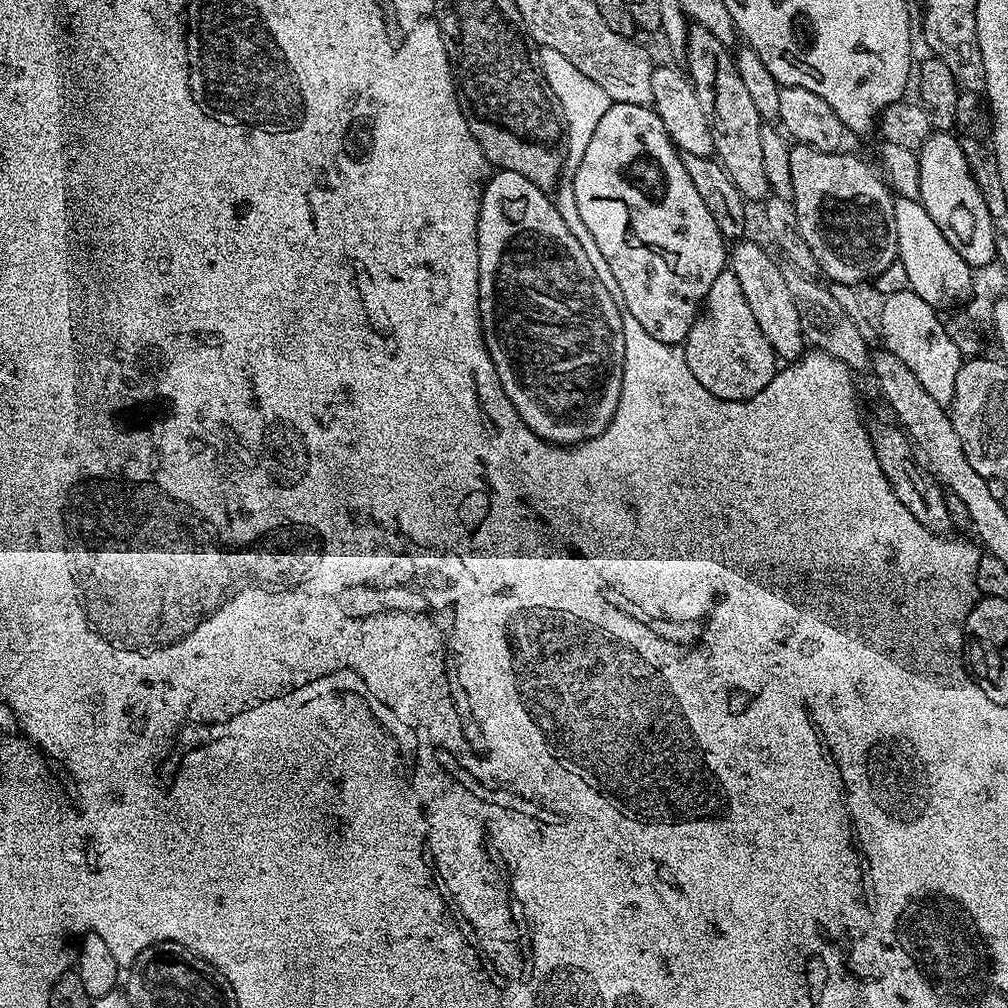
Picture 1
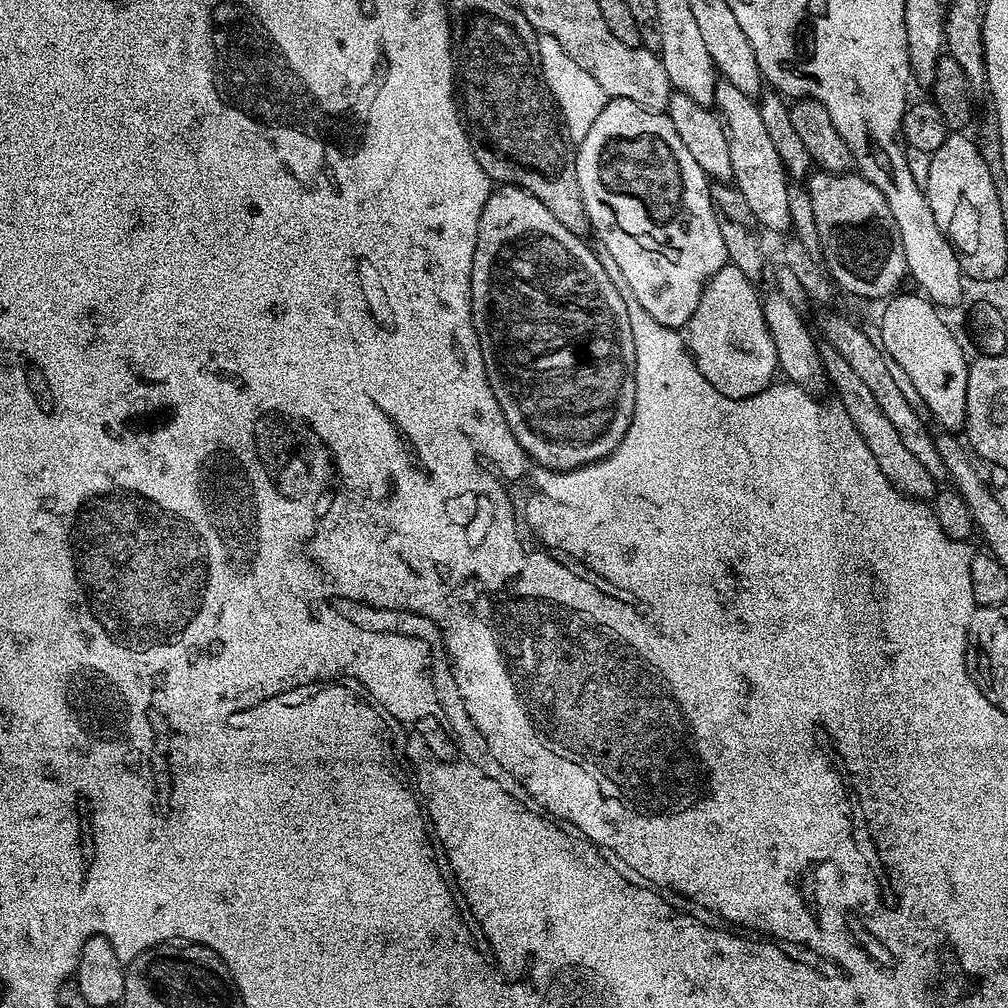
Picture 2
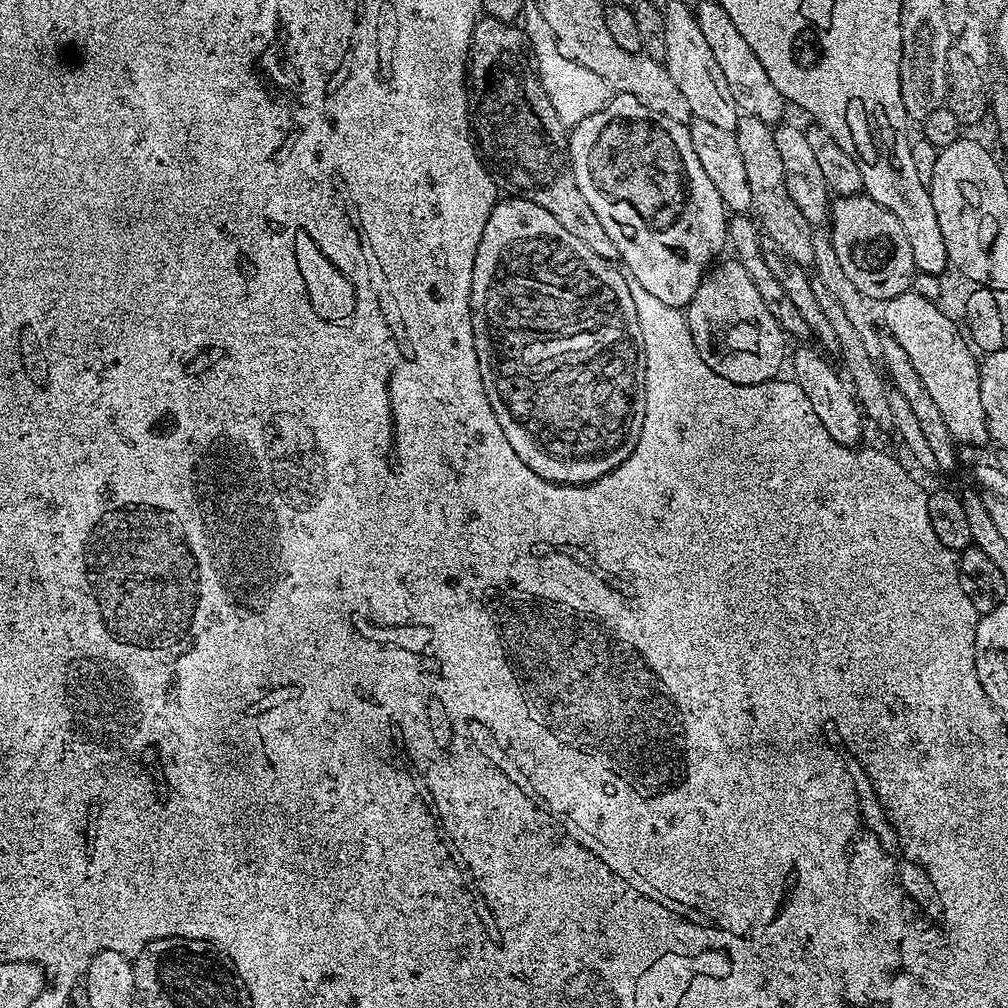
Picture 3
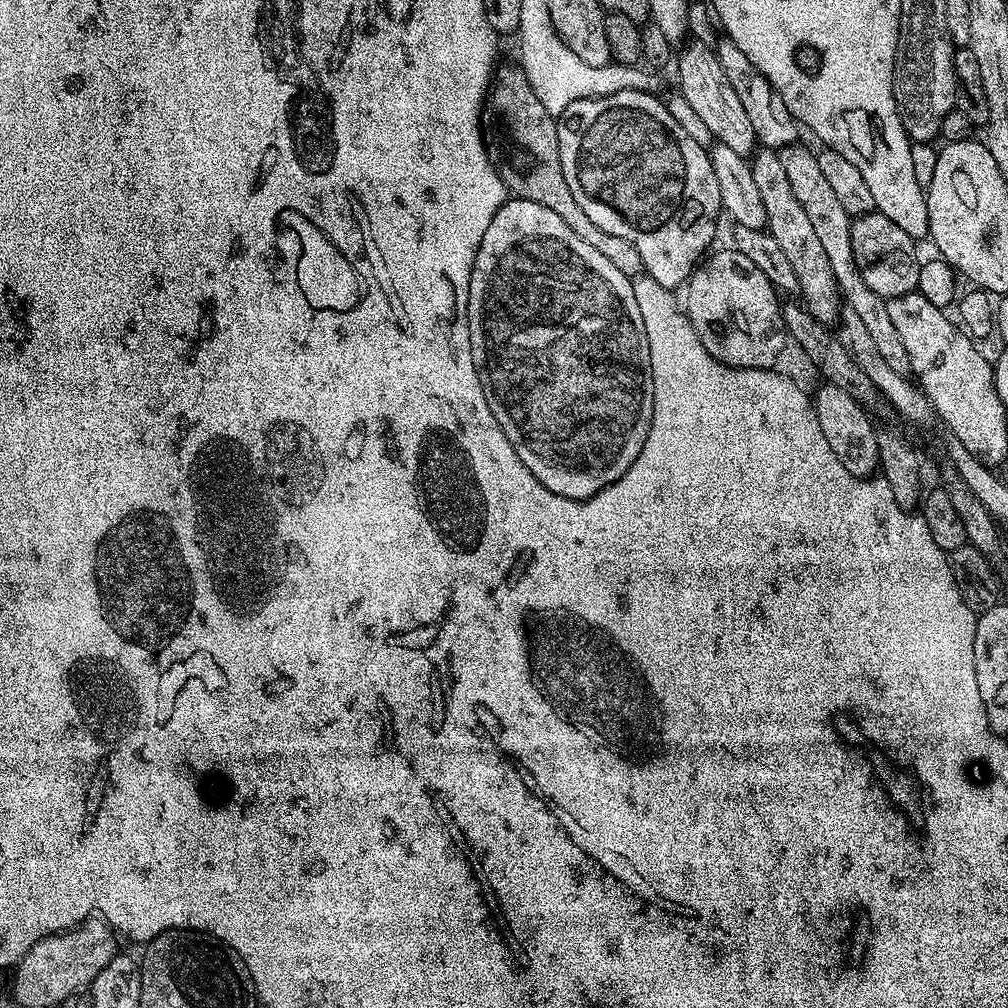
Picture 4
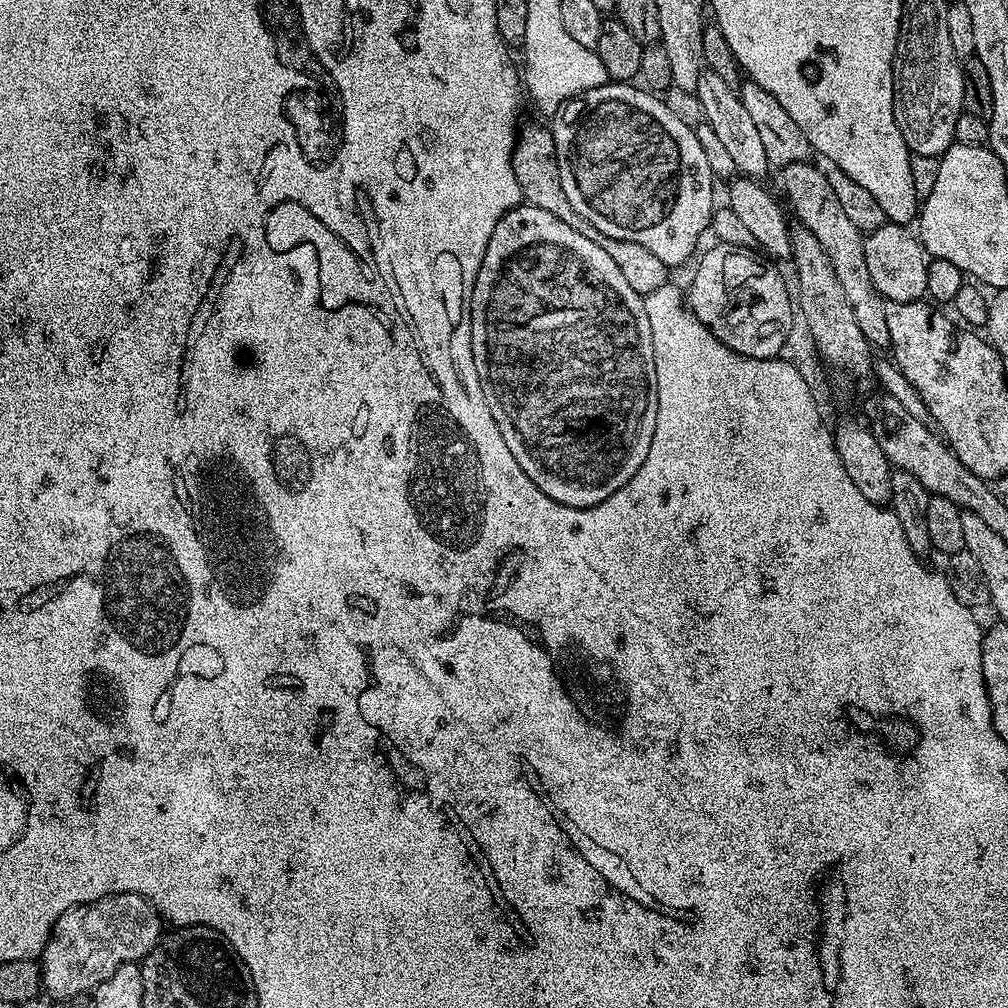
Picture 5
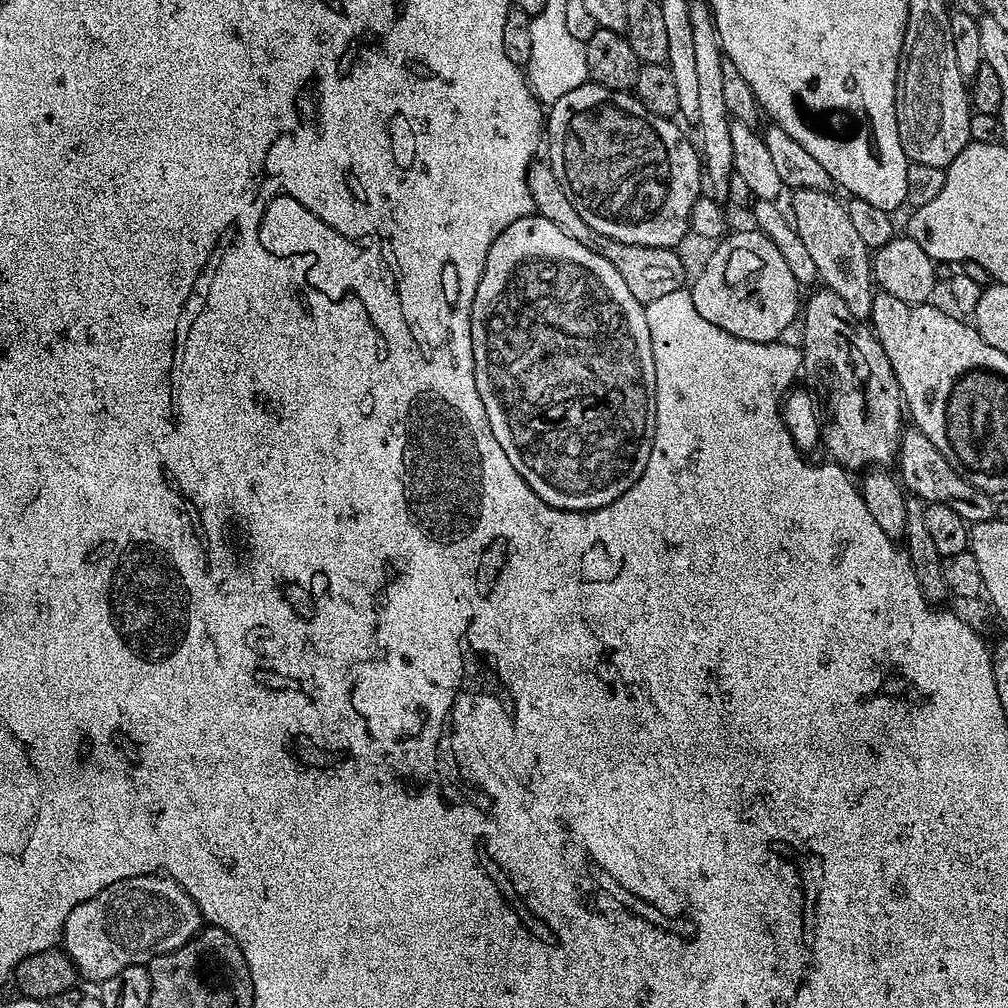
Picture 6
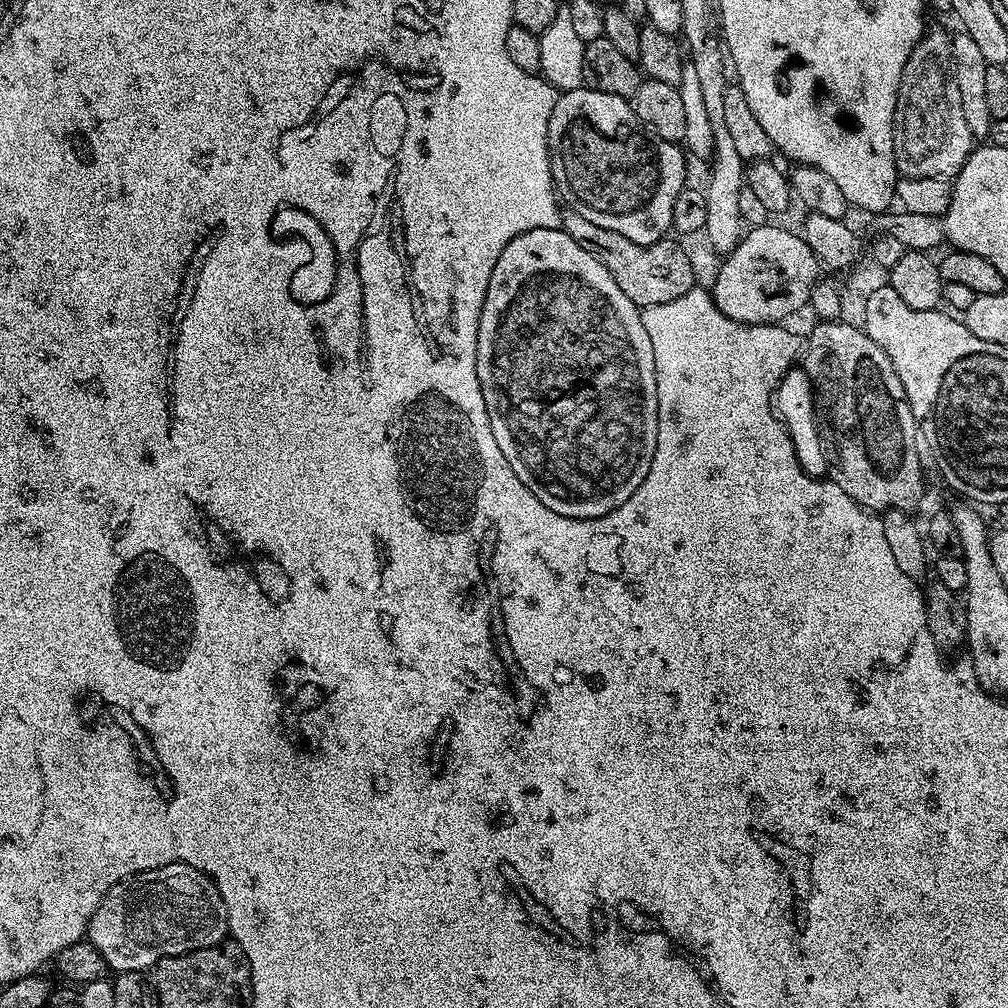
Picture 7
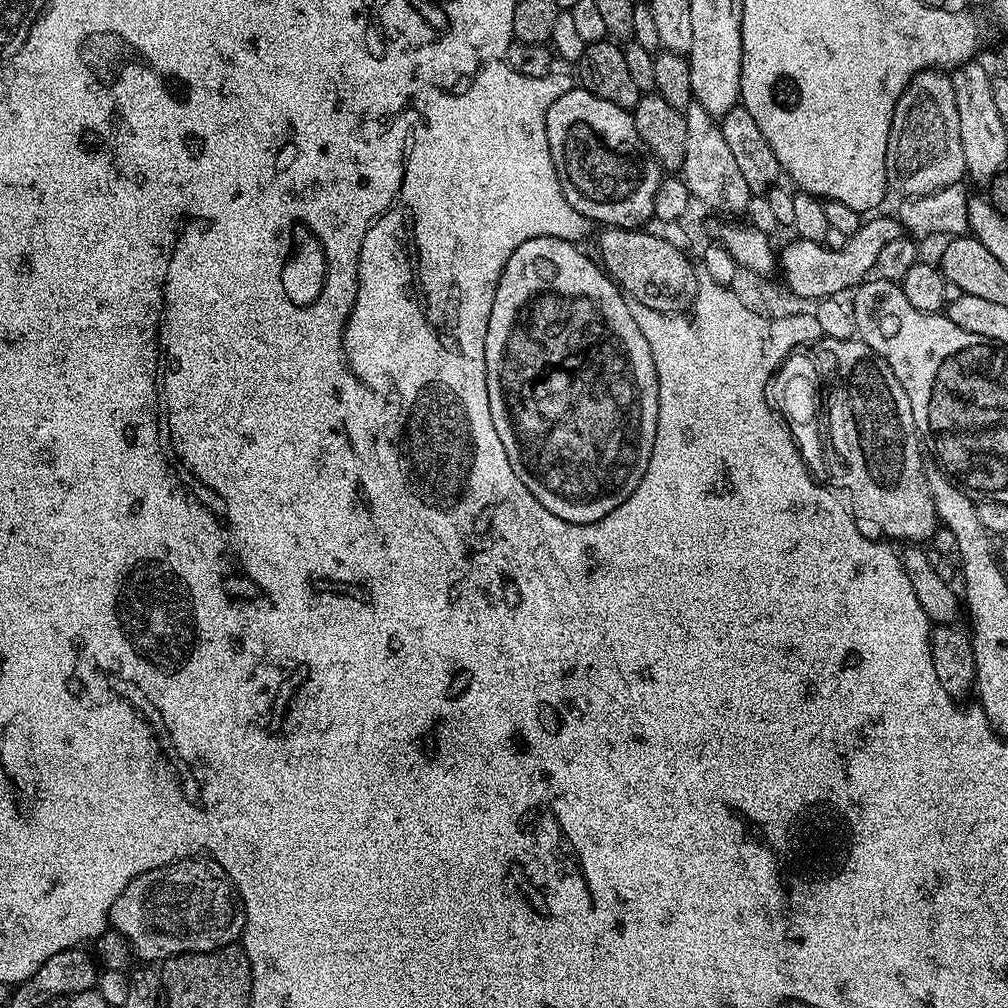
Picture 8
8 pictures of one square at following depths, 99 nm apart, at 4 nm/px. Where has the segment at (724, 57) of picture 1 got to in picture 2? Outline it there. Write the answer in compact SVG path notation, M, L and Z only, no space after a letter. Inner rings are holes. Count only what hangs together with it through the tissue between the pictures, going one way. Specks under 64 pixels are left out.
M723 78L716 81L714 98L714 111L720 117L726 143L730 146L730 166L736 189L742 194L742 198L746 198L750 210L754 210L757 225L765 229L768 227L772 232L787 233L792 227L788 197L790 178L784 171L782 158L778 158L778 150L774 150L774 142L762 122L759 103L753 97L742 94L738 86L732 86Z

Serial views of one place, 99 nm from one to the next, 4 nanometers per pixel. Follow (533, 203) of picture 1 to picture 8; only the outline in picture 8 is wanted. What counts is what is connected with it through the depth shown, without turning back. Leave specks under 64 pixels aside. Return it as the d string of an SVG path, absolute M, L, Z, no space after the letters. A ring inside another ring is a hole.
M543 236L522 242L522 246L518 246L518 250L514 250L514 254L510 254L510 258L502 270L502 278L494 290L494 302L490 306L490 326L486 326L486 390L490 394L490 418L494 418L494 430L498 430L498 438L502 438L502 446L506 446L506 458L510 458L510 466L514 466L514 474L518 474L522 486L526 486L526 490L530 490L530 494L534 494L534 498L538 498L538 502L542 502L542 506L546 506L546 510L550 510L550 514L554 514L566 522L595 524L603 516L610 514L610 510L619 506L636 489L638 482L642 482L642 478L646 474L646 466L650 462L650 454L658 426L658 374L654 370L654 358L650 354L650 342L646 342L642 330L638 330L638 322L634 322L634 314L630 314L630 303L620 285L604 271L603 267L593 257L592 261L586 253L579 252L576 248L579 247L571 240L559 240L553 236Z

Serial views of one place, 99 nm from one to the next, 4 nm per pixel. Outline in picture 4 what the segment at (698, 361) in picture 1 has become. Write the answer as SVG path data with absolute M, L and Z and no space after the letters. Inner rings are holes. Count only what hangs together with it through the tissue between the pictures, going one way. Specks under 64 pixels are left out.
M735 250L715 252L686 281L688 321L694 326L702 346L706 346L706 350L718 362L731 368L772 368L775 360L784 352L784 340L786 344L784 319L780 313L782 300L779 300L778 289L772 285L770 278L766 278L766 274L762 274L762 270L758 270L754 262L750 262L750 258L746 258L746 254Z

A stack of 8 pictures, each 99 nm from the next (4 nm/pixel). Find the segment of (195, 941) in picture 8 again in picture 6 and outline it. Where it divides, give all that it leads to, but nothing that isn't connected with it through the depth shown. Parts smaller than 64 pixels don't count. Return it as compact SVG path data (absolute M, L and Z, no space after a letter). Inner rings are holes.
M163 874L135 876L114 882L94 898L74 906L64 923L62 949L83 979L103 982L126 966L147 966L155 956L178 950L201 928L198 906L180 883Z

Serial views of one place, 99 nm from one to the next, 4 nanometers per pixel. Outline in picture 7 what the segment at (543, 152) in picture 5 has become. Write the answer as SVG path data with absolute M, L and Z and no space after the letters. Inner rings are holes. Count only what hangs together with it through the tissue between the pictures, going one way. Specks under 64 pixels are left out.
M571 210L563 213L562 227L566 234L570 234L570 238L574 238L574 242L578 242L578 246L582 246L582 250L586 250L586 254L594 254L594 258L598 258L598 262L602 262L602 266L610 270L614 282L618 282L618 290L622 290L626 298L636 301L637 305L647 306L670 302L674 298L689 295L693 291L692 283L696 280L696 272L692 269L692 260L684 253L683 246L675 244L672 238L665 238L653 244L635 244L630 242L630 238L622 238L622 234L614 230L606 230L602 226L594 226L594 222L586 222L582 214Z

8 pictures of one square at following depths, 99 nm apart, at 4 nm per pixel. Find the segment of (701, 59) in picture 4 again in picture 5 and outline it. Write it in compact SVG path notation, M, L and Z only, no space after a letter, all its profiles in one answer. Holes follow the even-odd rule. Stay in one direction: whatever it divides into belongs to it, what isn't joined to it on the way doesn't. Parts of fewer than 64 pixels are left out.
M705 70L698 78L694 96L695 99L700 99L700 108L704 111L703 119L712 127L714 134L718 134L722 147L729 152L731 160L734 161L737 173L744 178L764 178L764 175L770 172L766 149L758 135L758 129L754 127L754 121L740 100L739 91L722 78L718 78L718 74Z

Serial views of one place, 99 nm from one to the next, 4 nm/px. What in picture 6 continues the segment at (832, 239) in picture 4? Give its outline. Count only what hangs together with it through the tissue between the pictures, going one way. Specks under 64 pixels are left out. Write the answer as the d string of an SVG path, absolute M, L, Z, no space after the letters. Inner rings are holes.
M795 189L791 193L790 219L796 227L798 238L802 238L802 243L814 261L819 283L838 294L838 298L846 302L846 310L850 310L856 320L864 322L872 315L872 256L866 242L862 242L862 237L858 235L858 230L854 230L854 222L850 222L847 207L843 203L839 204L832 195L831 191Z

